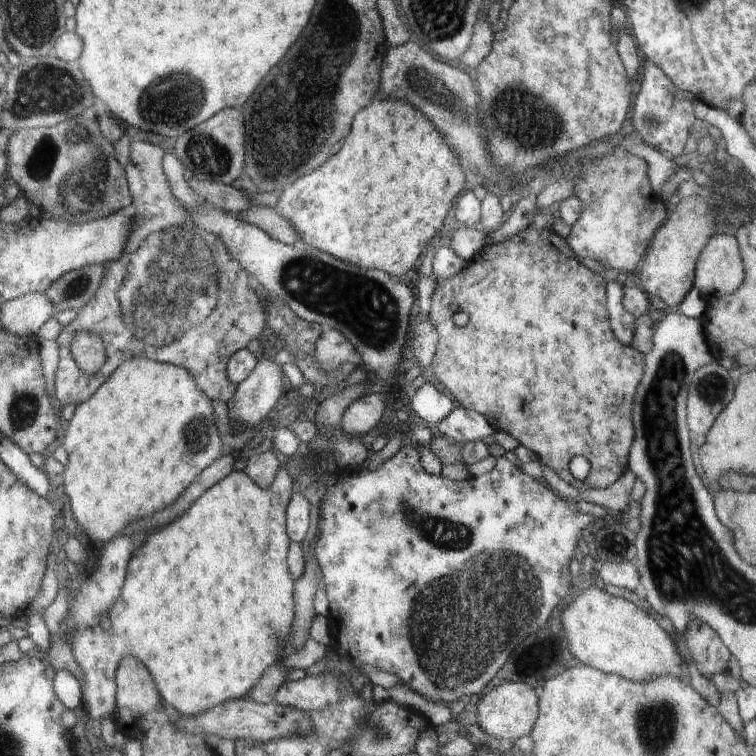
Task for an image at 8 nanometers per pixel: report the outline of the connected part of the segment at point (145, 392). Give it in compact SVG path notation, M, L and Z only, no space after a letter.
M130 358L130 360L124 360L116 368L116 372L112 372L112 376L90 396L90 400L86 400L84 404L77 406L72 420L64 423L64 437L59 444L66 448L68 464L64 467L64 472L58 478L58 481L64 480L66 494L68 494L70 504L72 504L72 515L76 518L79 529L90 539L90 544L93 544L94 541L106 544L116 537L116 532L124 524L128 524L130 520L134 522L138 518L150 516L156 510L162 510L164 506L170 506L184 492L184 488L198 478L200 472L209 464L212 464L222 452L225 452L221 434L214 420L214 415L215 412L212 409L211 400L198 388L198 384L194 382L194 376L188 370L179 366L172 366L172 364L168 363L146 360L146 358Z

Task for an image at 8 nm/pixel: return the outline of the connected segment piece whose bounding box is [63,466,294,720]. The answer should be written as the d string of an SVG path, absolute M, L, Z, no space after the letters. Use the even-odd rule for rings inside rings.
M281 466L276 472L274 482L268 488L260 488L245 471L232 471L224 480L216 482L212 488L208 488L208 492L204 492L178 520L176 524L162 528L160 532L148 536L144 540L144 544L136 550L136 554L132 556L132 560L128 562L128 572L126 572L126 582L124 588L120 592L120 596L116 598L114 606L108 612L110 624L112 628L105 630L98 628L76 628L72 634L67 634L67 626L63 629L63 637L70 643L72 656L82 672L82 701L86 705L85 710L88 716L98 720L108 714L114 714L113 704L117 701L117 684L115 674L122 658L126 656L134 656L136 660L144 663L150 674L154 676L154 686L158 690L158 696L163 704L173 706L182 715L200 714L206 712L222 702L227 700L244 698L248 695L252 688L257 684L262 672L280 661L284 657L284 653L288 648L288 641L291 636L292 623L294 622L294 580L290 580L288 570L286 570L286 550L291 540L286 534L286 511L292 493L292 484L290 476L285 466Z

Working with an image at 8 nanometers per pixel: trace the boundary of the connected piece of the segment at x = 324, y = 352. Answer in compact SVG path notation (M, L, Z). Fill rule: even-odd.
M324 329L320 338L316 341L315 352L316 362L322 370L330 372L334 368L342 368L346 362L361 366L362 358L354 350L352 342L341 332L334 329Z

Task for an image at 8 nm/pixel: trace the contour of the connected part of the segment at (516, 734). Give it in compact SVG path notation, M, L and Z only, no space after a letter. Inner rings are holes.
M500 684L479 699L476 722L486 734L498 739L508 738L513 741L522 736L530 736L539 715L536 700L538 698L534 690L526 684Z

